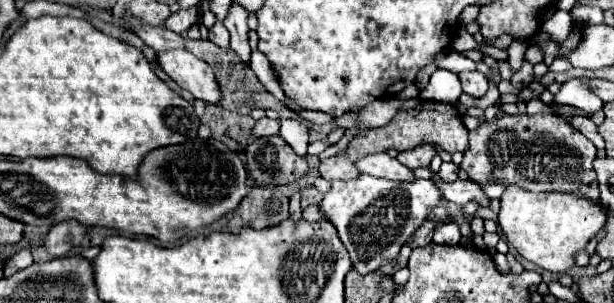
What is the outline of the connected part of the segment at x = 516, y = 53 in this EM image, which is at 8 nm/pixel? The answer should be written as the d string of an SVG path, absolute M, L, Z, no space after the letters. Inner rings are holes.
M513 40L513 44L507 48L507 52L509 52L509 64L511 64L513 70L519 70L521 68L525 50L527 50L527 44L521 42L521 40Z

